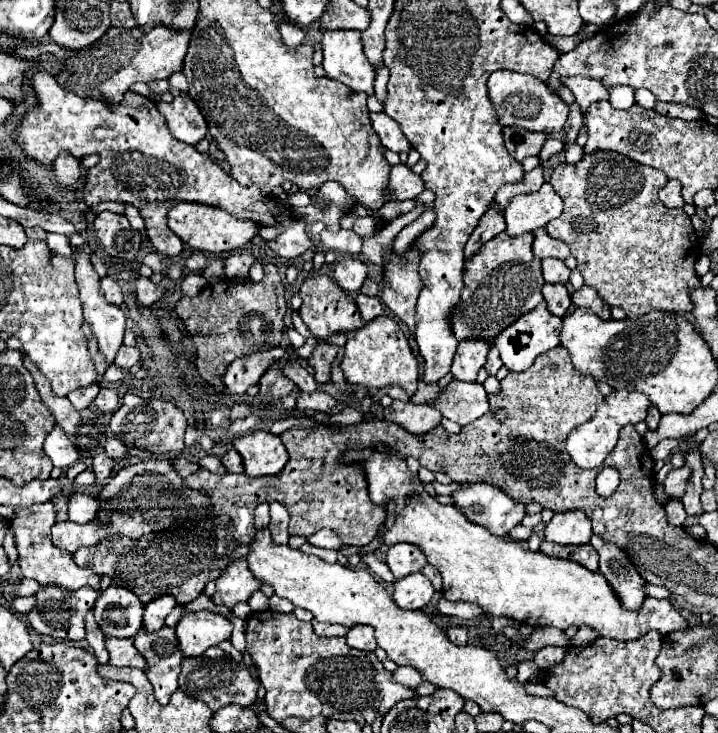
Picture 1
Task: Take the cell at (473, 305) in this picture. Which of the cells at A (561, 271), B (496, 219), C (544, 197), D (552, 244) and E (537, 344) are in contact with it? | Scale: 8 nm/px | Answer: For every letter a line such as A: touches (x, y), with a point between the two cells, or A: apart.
A: touches (541, 268)
B: touches (484, 244)
C: touches (517, 236)
D: touches (531, 247)
E: touches (516, 320)

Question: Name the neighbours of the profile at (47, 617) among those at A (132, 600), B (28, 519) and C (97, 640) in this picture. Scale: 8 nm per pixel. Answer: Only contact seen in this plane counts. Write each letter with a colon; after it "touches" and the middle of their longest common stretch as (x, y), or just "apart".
A: touches (95, 601)
B: touches (69, 589)
C: touches (84, 623)

